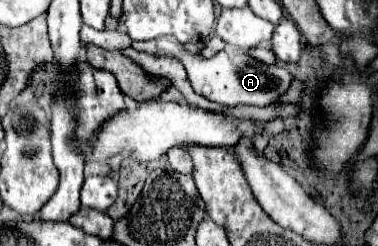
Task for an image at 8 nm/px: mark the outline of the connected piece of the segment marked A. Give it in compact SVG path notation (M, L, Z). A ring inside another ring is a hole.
M161 36L151 42L133 42L133 48L139 52L149 52L149 54L165 54L177 58L189 76L189 82L195 90L195 94L217 102L221 106L269 106L273 102L279 102L279 98L287 92L291 86L291 72L283 66L267 66L255 58L251 58L247 52L217 52L213 58L201 58L197 54L189 54L183 50L179 40L173 36Z

